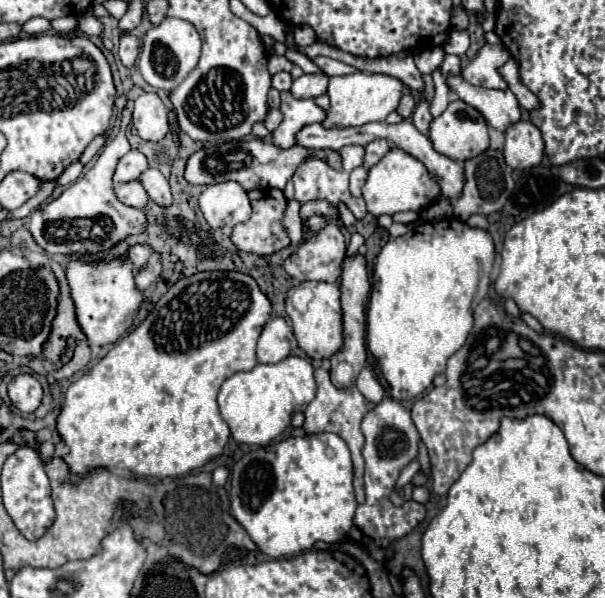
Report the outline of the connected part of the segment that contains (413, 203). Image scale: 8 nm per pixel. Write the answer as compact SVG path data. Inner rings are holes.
M394 147L390 149L374 167L368 171L368 179L362 187L362 197L366 201L366 209L378 217L378 215L394 215L400 211L416 211L420 213L426 209L436 197L440 197L440 187L428 177L428 171L424 165L414 159L410 153Z

